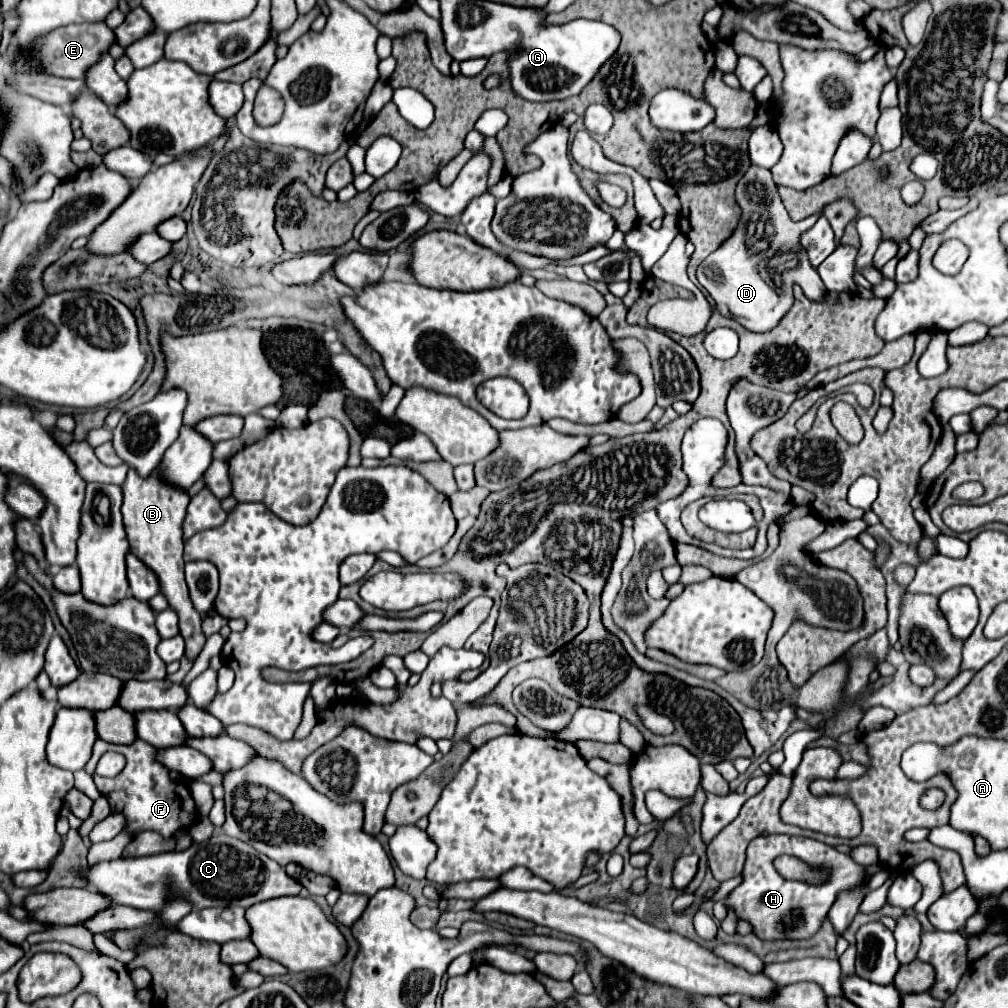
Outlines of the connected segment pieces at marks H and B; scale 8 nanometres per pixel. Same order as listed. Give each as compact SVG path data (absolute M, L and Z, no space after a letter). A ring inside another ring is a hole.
M770 834L750 842L748 858L742 870L742 884L728 894L724 904L728 910L734 910L734 914L740 920L752 926L752 934L758 940L806 940L820 930L828 910L838 898L838 892L846 888L866 888L866 886L868 886L866 868L854 862L850 854L842 854L834 846L828 846L814 838ZM782 854L798 856L800 860L812 866L832 868L830 882L822 886L808 886L796 880L786 880L774 868L774 860Z
M160 466L148 478L140 478L138 472L130 468L122 484L122 492L124 492L122 516L124 516L124 528L130 540L130 552L136 554L150 570L156 572L160 586L162 586L162 594L168 598L170 608L174 608L180 618L180 634L186 640L186 654L194 658L204 648L206 638L200 628L202 618L194 610L188 598L188 586L184 582L182 520L186 516L186 506L190 502L190 496L186 490L174 484L168 484L160 474Z

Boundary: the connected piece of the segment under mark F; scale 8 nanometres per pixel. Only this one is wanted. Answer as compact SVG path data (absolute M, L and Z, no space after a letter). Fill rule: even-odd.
M98 738L96 744L94 744L92 758L84 766L84 770L94 776L96 788L100 790L102 796L106 796L110 792L122 792L124 794L124 800L126 800L126 806L122 810L122 814L126 816L124 834L128 834L130 838L136 838L140 832L146 832L146 830L158 832L166 840L174 838L174 834L178 830L186 830L188 826L192 826L198 820L198 814L200 814L194 798L182 798L178 794L178 790L176 790L178 782L174 782L170 778L170 770L162 762L156 760L156 754L158 754L158 750L152 744L146 744L144 740L134 740L128 746L118 746L118 744L110 744L110 742ZM108 750L124 754L126 768L118 776L114 776L114 778L94 776L94 768L98 764L100 756L104 752L108 752Z

